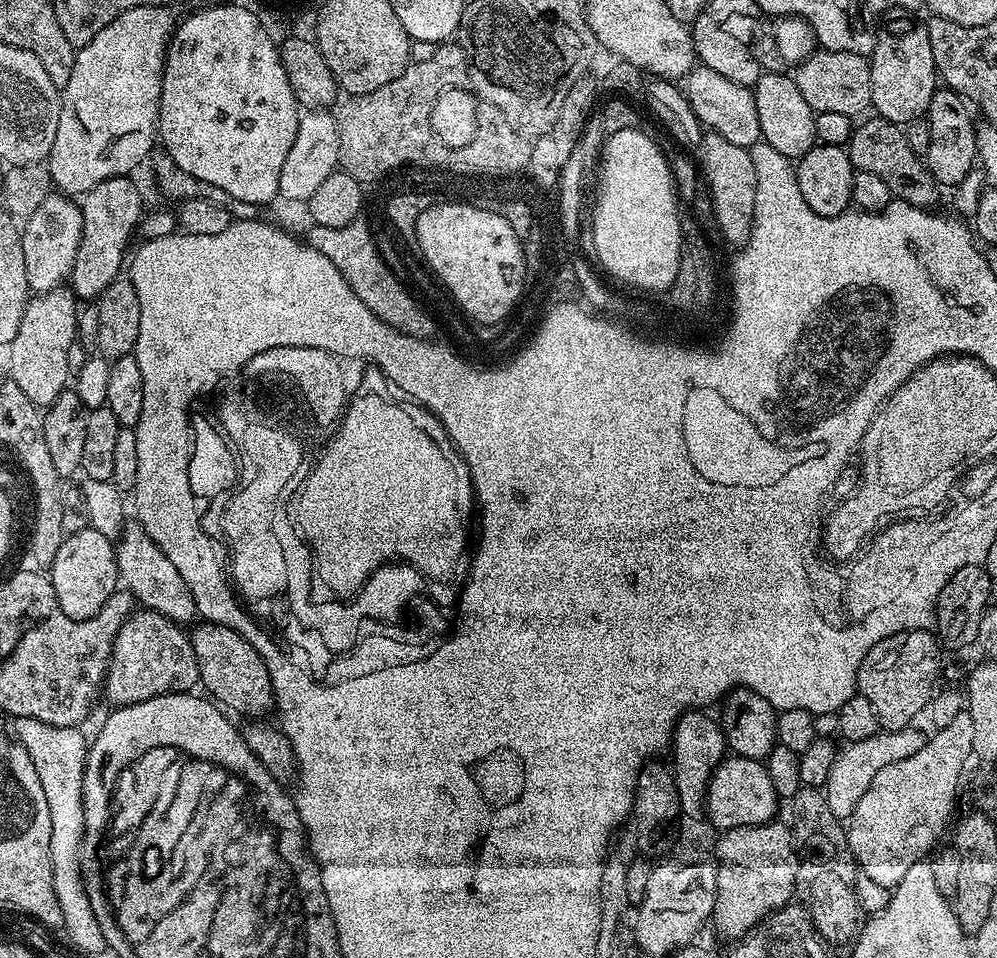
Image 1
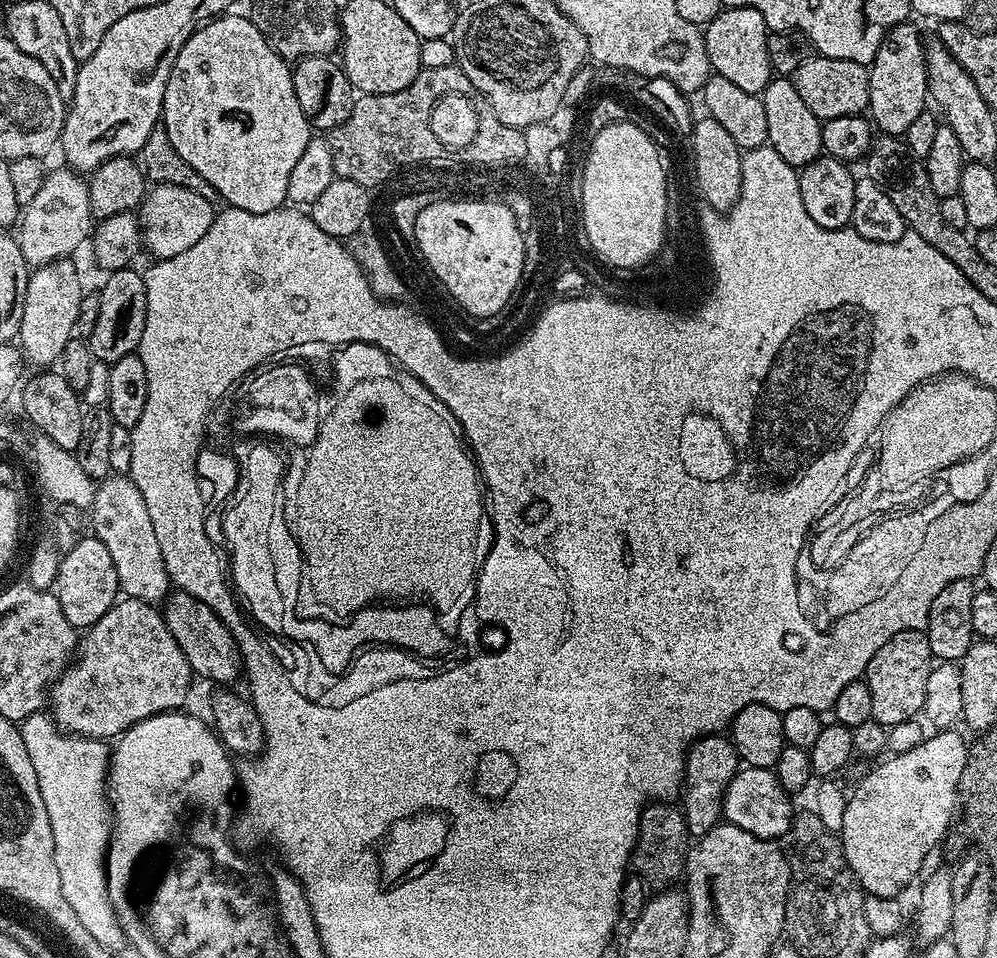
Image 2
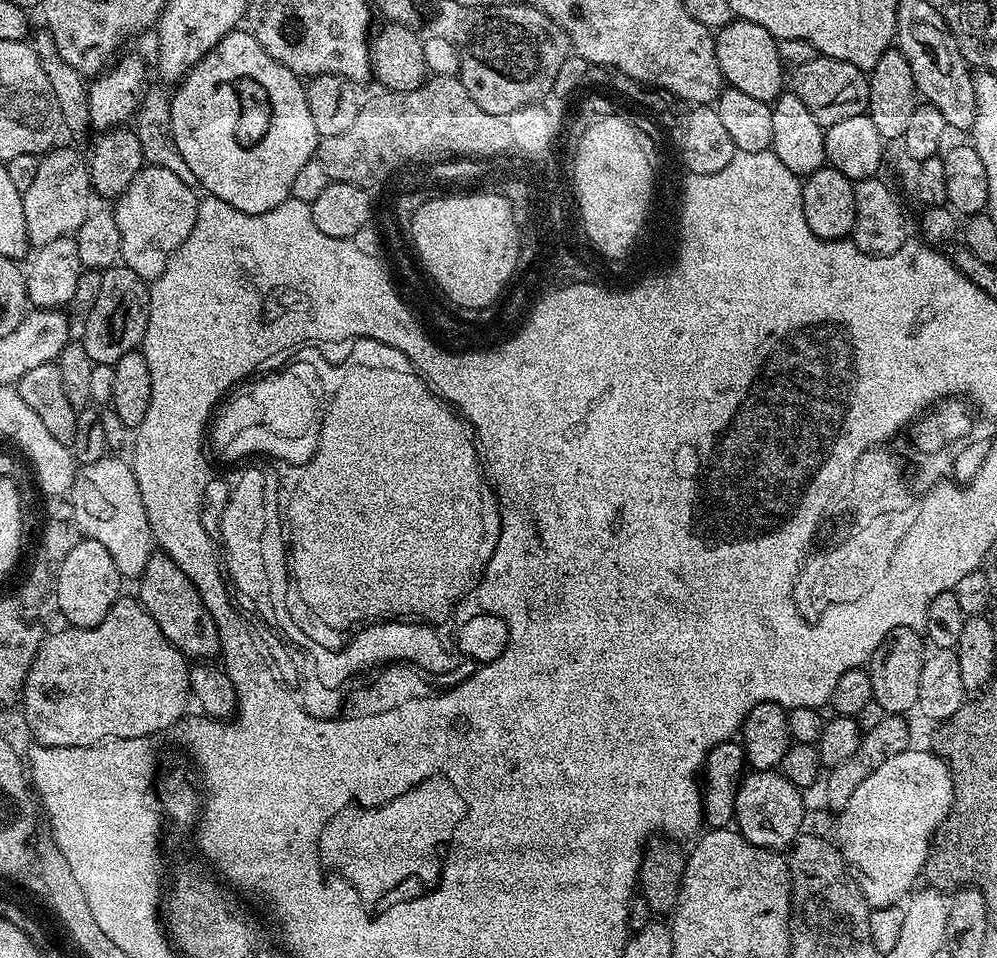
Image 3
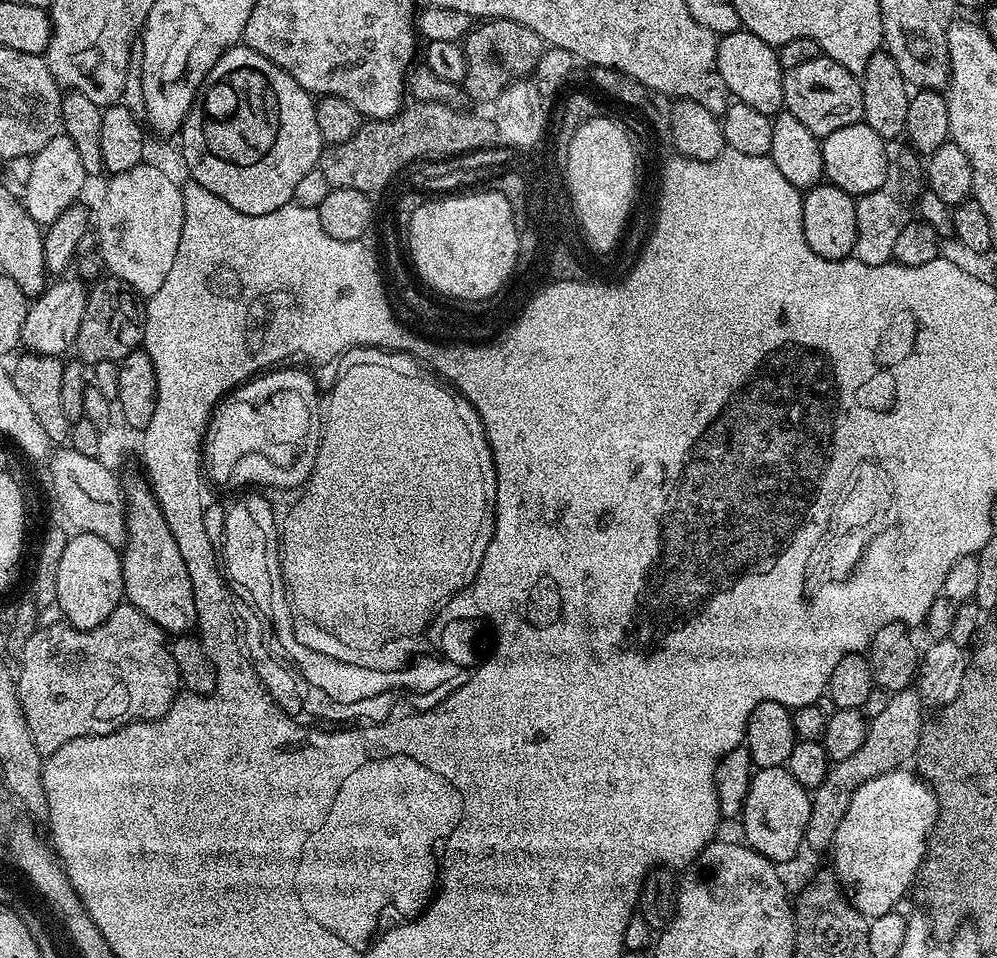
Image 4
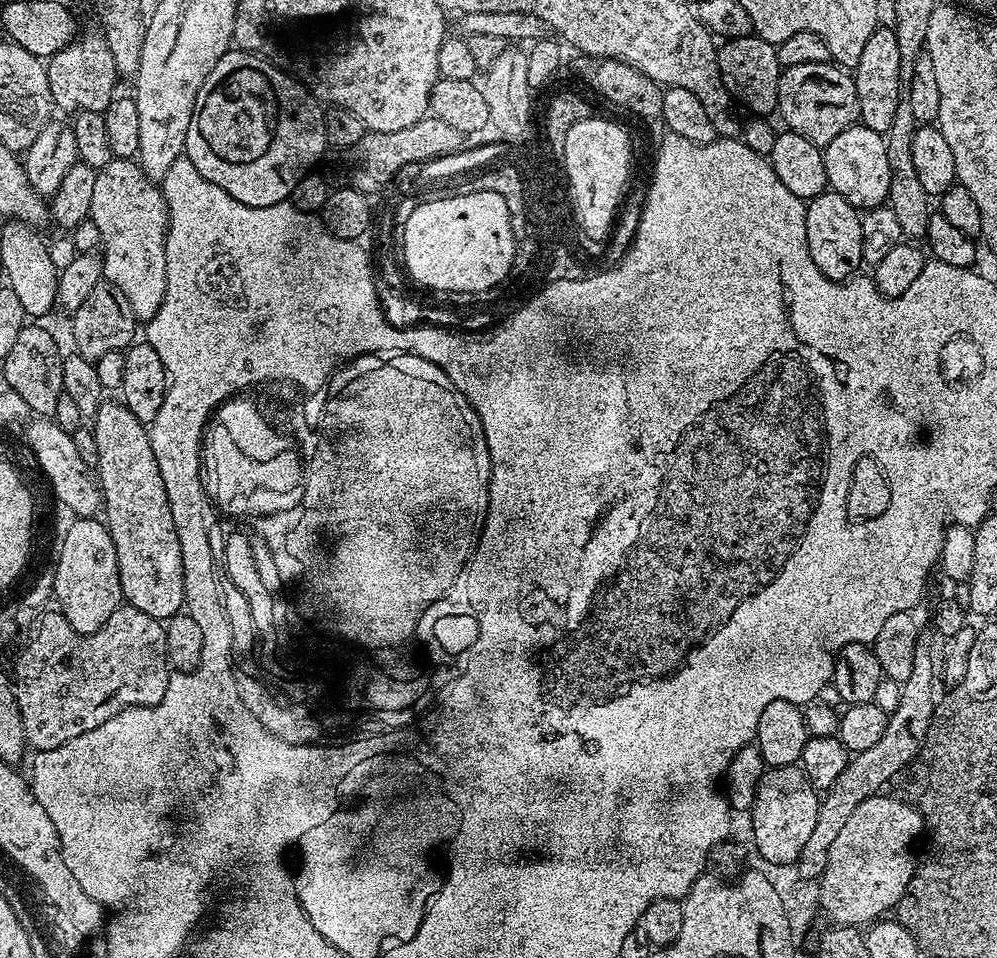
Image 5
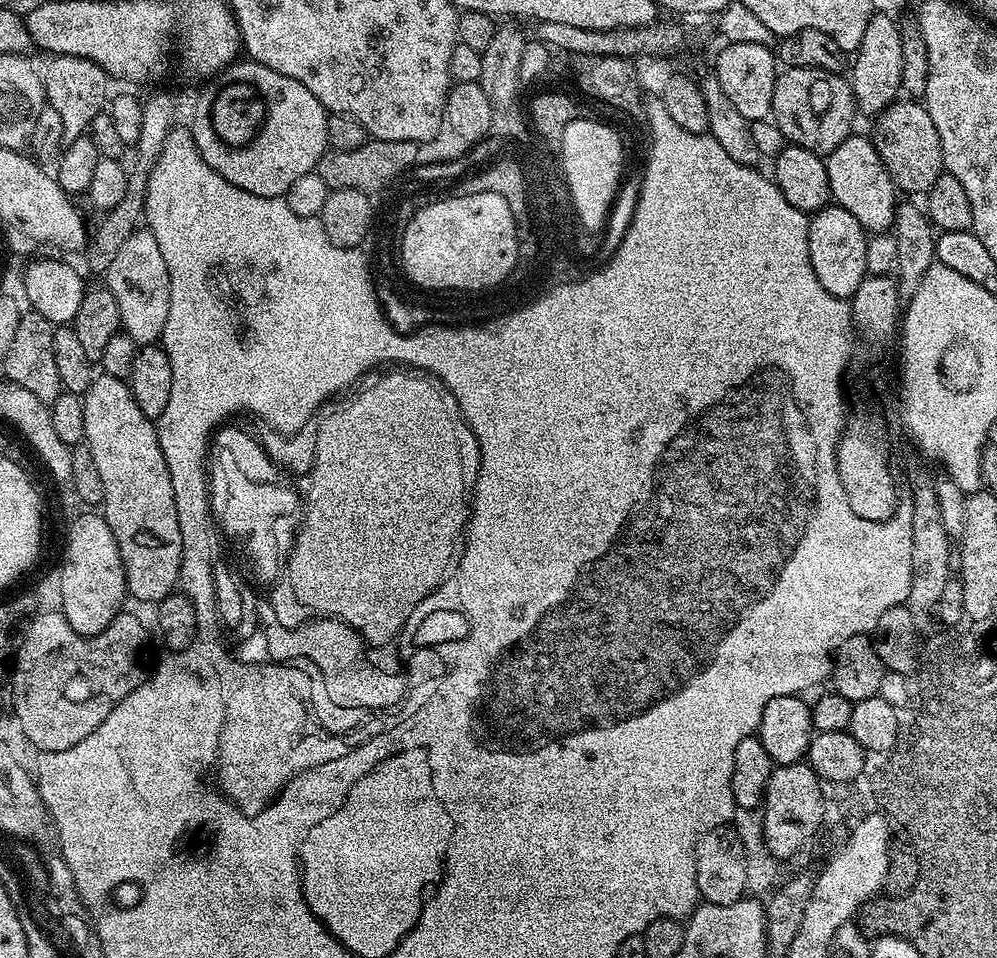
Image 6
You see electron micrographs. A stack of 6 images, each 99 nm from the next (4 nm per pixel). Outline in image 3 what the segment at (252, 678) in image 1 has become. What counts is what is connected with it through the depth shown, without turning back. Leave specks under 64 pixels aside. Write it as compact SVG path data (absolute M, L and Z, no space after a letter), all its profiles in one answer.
M154 554L150 562L146 562L146 570L138 578L140 605L158 622L158 630L166 634L166 638L189 661L208 662L220 655L218 628L214 626L214 618L210 618L210 610L206 610L194 582L178 570L178 566L170 557Z

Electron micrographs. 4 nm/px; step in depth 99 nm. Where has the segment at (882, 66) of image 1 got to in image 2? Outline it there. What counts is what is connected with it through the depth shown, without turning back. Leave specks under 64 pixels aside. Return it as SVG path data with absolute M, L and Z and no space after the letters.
M912 22L896 24L882 38L878 54L868 68L870 98L867 111L872 112L871 123L883 135L903 137L904 132L910 130L914 118L926 110L930 97L925 57L925 43L920 42L920 32Z

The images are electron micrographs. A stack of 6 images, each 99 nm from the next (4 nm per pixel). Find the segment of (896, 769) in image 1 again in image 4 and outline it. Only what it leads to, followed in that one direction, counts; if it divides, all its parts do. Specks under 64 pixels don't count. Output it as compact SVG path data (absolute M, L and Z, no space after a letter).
M896 768L858 786L836 830L835 879L852 905L869 918L893 911L914 884L940 810L932 785L907 770Z

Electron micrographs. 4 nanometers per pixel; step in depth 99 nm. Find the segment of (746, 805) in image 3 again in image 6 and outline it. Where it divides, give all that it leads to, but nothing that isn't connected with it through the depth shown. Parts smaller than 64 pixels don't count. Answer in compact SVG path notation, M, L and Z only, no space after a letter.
M806 762L799 764L781 764L773 767L770 782L766 786L762 813L764 812L764 827L762 833L767 844L779 853L792 852L801 841L812 832L817 817L820 816L819 793L817 781L812 778L810 766Z

